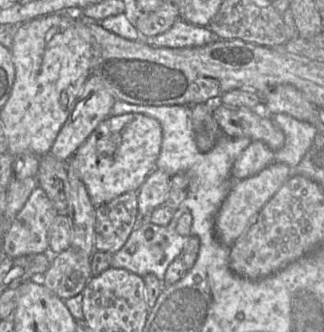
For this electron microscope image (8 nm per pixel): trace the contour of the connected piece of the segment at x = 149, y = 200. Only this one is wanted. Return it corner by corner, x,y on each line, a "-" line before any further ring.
154,169
138,190
138,213
150,216
151,212
164,205
171,187
172,177
161,169

